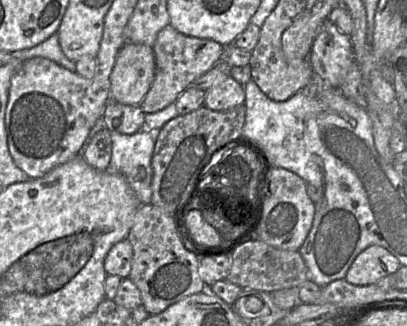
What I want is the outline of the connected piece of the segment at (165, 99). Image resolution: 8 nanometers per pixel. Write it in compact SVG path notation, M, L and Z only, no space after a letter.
M171 24L157 35L153 51L156 73L150 90L139 105L144 114L158 112L176 102L177 98L200 76L221 61L224 46L216 41L186 36Z

